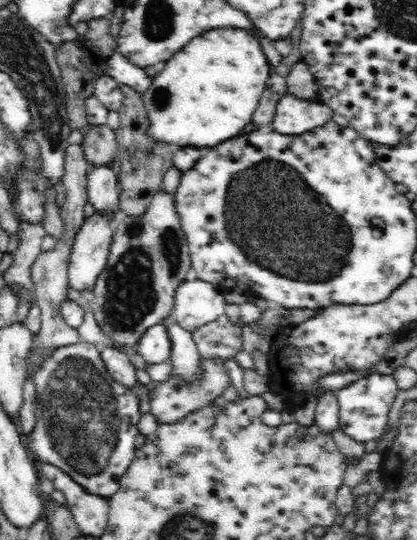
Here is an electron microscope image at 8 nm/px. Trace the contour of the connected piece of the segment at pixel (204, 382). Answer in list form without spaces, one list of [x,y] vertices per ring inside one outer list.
[[[204,359],[202,366],[204,374],[202,380],[195,386],[177,384],[177,381],[170,378],[166,382],[156,383],[154,387],[149,388],[150,412],[154,414],[158,425],[160,423],[180,422],[180,418],[184,418],[186,414],[198,407],[214,402],[218,396],[222,397],[224,390],[230,386],[228,370],[224,367],[224,364],[224,360]]]

